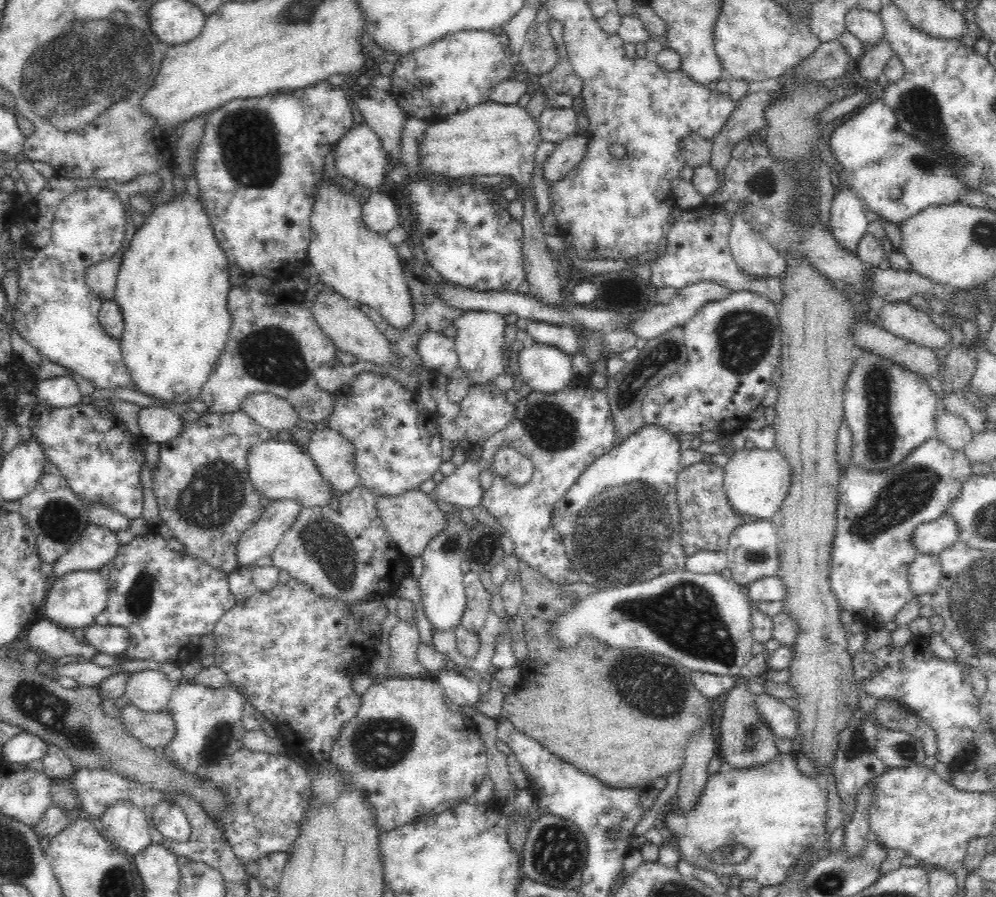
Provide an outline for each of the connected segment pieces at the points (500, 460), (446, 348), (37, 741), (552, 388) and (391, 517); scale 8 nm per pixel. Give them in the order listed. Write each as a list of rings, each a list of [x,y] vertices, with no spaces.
[[[510,445],[506,448],[499,448],[495,452],[492,461],[494,467],[490,467],[492,472],[496,472],[506,482],[517,486],[526,486],[533,478],[534,464],[532,459],[524,458],[522,454],[518,454],[516,449],[510,450]]]
[[[426,332],[418,336],[416,345],[423,365],[428,369],[434,369],[446,376],[459,370],[454,337],[446,337],[442,332]]]
[[[20,730],[19,734],[4,744],[1,757],[9,763],[28,766],[38,758],[44,758],[48,752],[49,744],[42,738]]]
[[[536,342],[517,355],[520,377],[530,390],[541,394],[562,392],[574,378],[572,356],[559,348]]]
[[[420,489],[404,491],[396,496],[377,497],[376,509],[399,551],[408,556],[420,556],[426,544],[446,528],[446,513],[437,506],[433,497]]]

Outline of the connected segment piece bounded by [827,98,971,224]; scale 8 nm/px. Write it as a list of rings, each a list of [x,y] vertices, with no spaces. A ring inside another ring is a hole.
[[[882,98],[870,102],[868,106],[855,112],[848,120],[836,127],[827,138],[833,155],[844,167],[846,178],[850,182],[850,190],[862,199],[869,214],[877,214],[891,223],[902,224],[910,219],[910,216],[929,206],[958,203],[959,196],[971,190],[949,168],[947,158],[937,152],[931,152],[925,144],[906,134],[898,126],[894,111],[884,104]]]

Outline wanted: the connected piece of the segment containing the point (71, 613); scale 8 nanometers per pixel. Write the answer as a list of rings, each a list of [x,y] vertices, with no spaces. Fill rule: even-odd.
[[[76,570],[58,577],[52,584],[45,603],[42,616],[62,628],[88,628],[95,618],[106,608],[109,584],[98,571]]]

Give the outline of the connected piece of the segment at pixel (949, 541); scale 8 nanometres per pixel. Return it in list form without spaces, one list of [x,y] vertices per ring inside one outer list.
[[[950,514],[914,527],[911,543],[918,553],[937,555],[958,541],[958,527]]]

